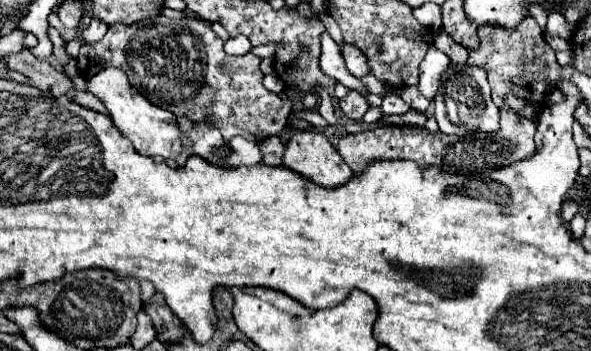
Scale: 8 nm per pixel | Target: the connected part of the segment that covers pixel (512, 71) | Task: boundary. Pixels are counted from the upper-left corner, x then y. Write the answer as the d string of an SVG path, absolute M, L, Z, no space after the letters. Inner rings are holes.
M524 17L516 29L504 29L500 25L482 25L478 29L480 47L468 51L468 63L484 65L488 69L488 81L492 87L492 101L502 107L504 95L514 93L526 101L544 101L550 87L564 75L554 61L550 45L542 39L542 29L532 17ZM534 85L534 87L532 87Z

